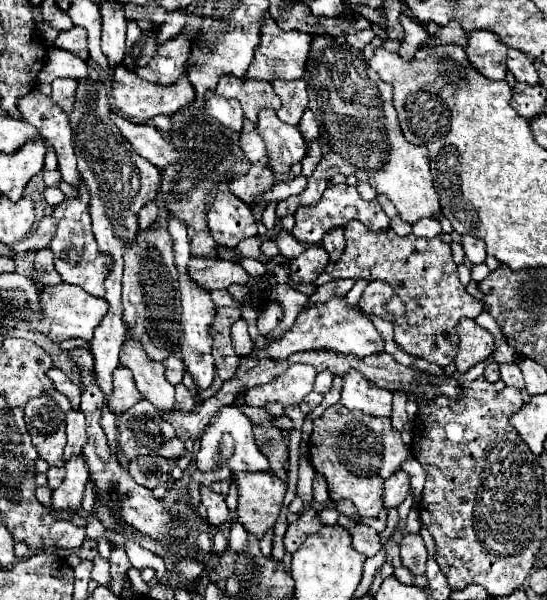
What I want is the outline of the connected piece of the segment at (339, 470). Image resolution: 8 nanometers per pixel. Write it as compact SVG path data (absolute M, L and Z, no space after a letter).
M335 404L325 408L325 412L313 420L313 434L309 438L309 456L315 470L327 478L331 500L347 498L357 506L361 516L377 516L379 510L384 507L385 478L391 476L391 472L395 472L411 456L411 452L409 446L403 444L401 432L393 430L389 418L375 418L363 412L351 412L343 404Z

